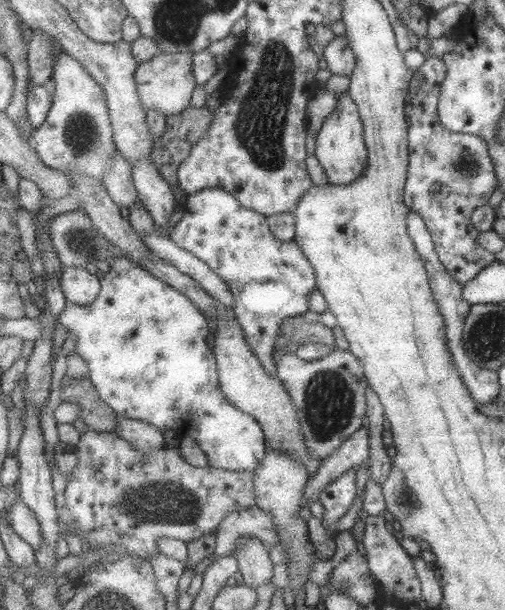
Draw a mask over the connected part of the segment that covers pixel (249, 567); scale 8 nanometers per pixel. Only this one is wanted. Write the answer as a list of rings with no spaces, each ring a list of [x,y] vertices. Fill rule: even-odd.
[[[250,537],[234,555],[239,561],[239,571],[248,586],[258,588],[272,581],[275,565],[270,560],[268,544],[256,537]]]

